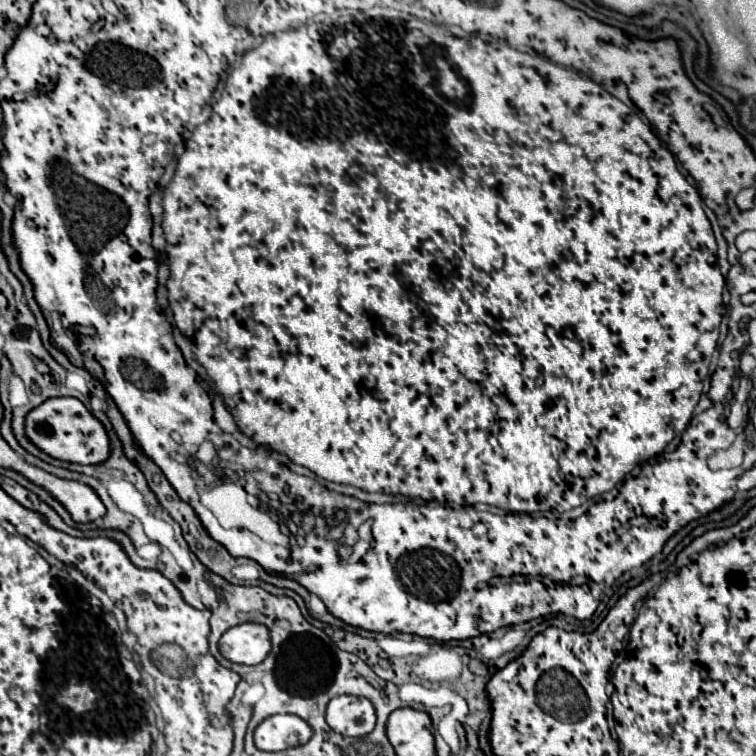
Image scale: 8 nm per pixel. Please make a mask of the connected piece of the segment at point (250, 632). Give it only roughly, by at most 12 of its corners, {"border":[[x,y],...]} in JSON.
{"border":[[236,625],[218,649],[230,663],[258,665],[270,649],[268,629]]}

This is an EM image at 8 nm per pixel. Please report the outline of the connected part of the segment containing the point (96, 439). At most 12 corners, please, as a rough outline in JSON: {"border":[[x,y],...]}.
{"border":[[74,397],[26,413],[24,433],[60,461],[110,455],[102,423]]}

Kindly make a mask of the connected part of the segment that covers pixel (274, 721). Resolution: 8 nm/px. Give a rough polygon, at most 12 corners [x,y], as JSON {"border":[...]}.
{"border":[[292,715],[266,717],[254,729],[260,751],[302,745],[312,729]]}

